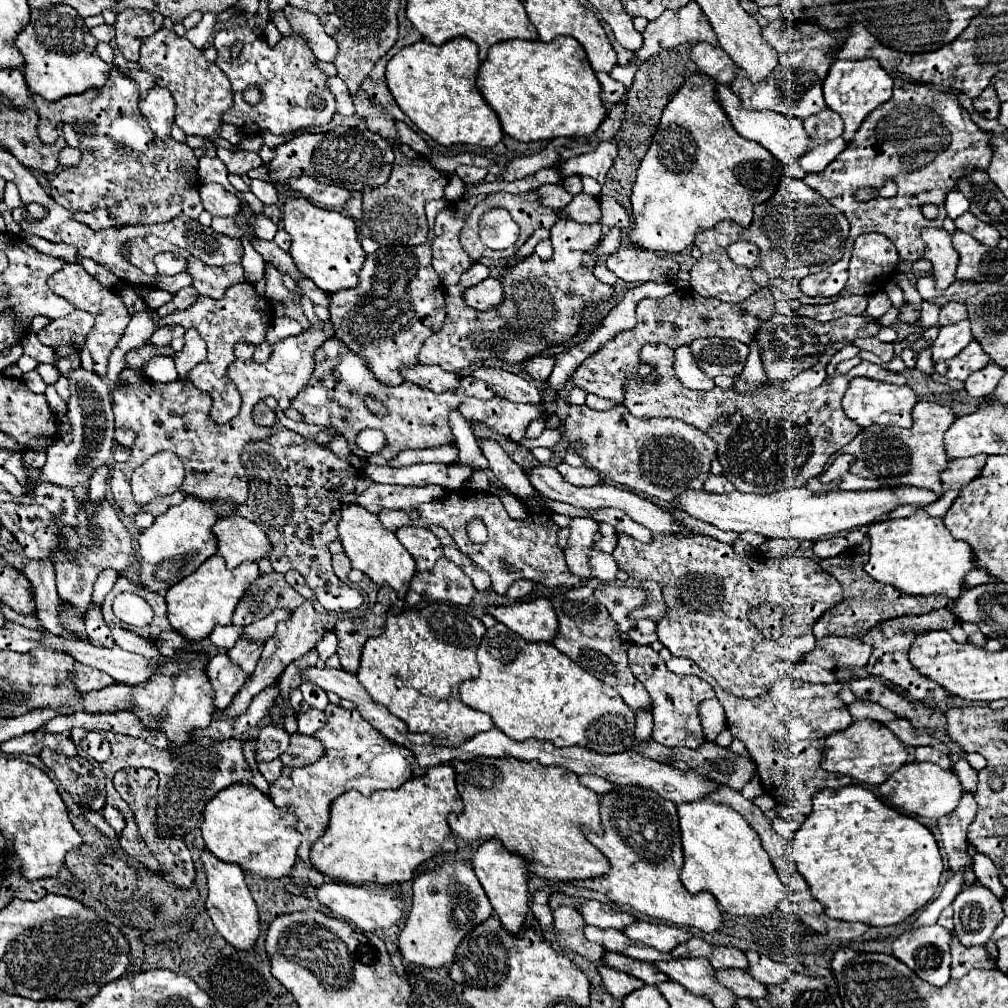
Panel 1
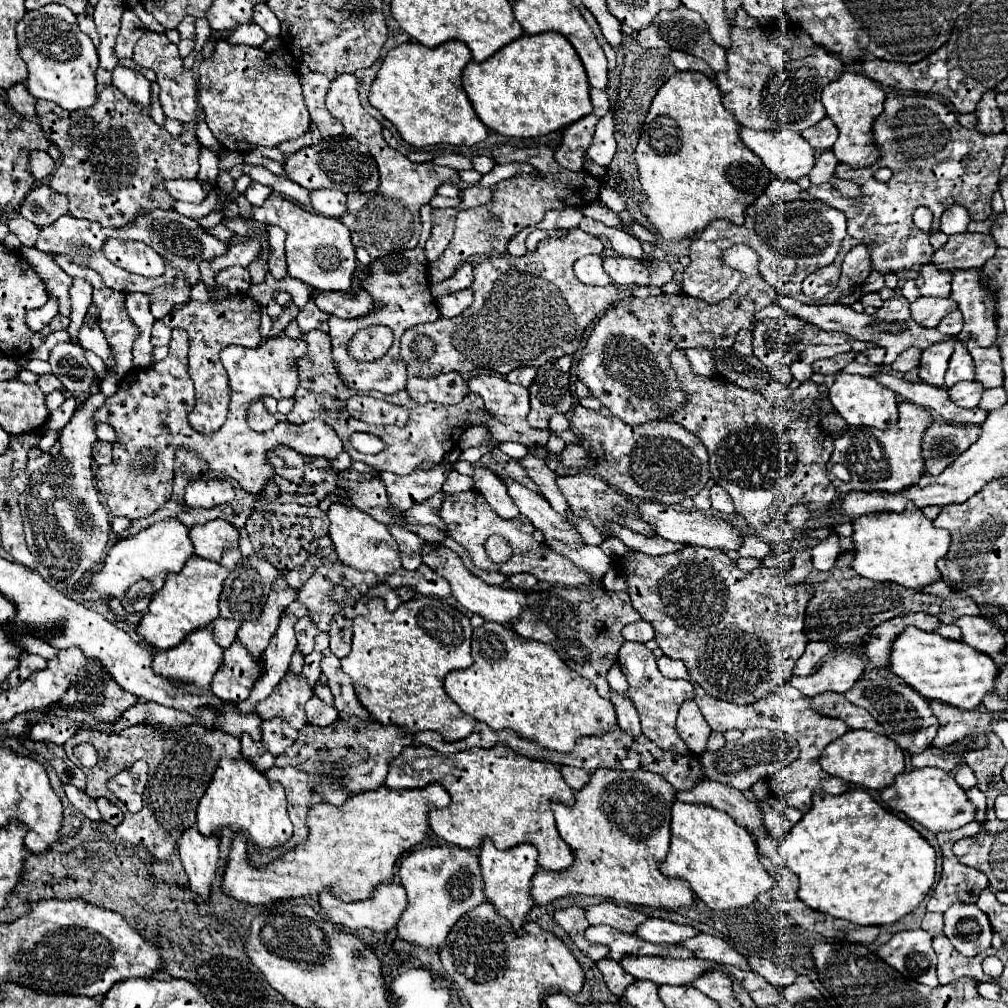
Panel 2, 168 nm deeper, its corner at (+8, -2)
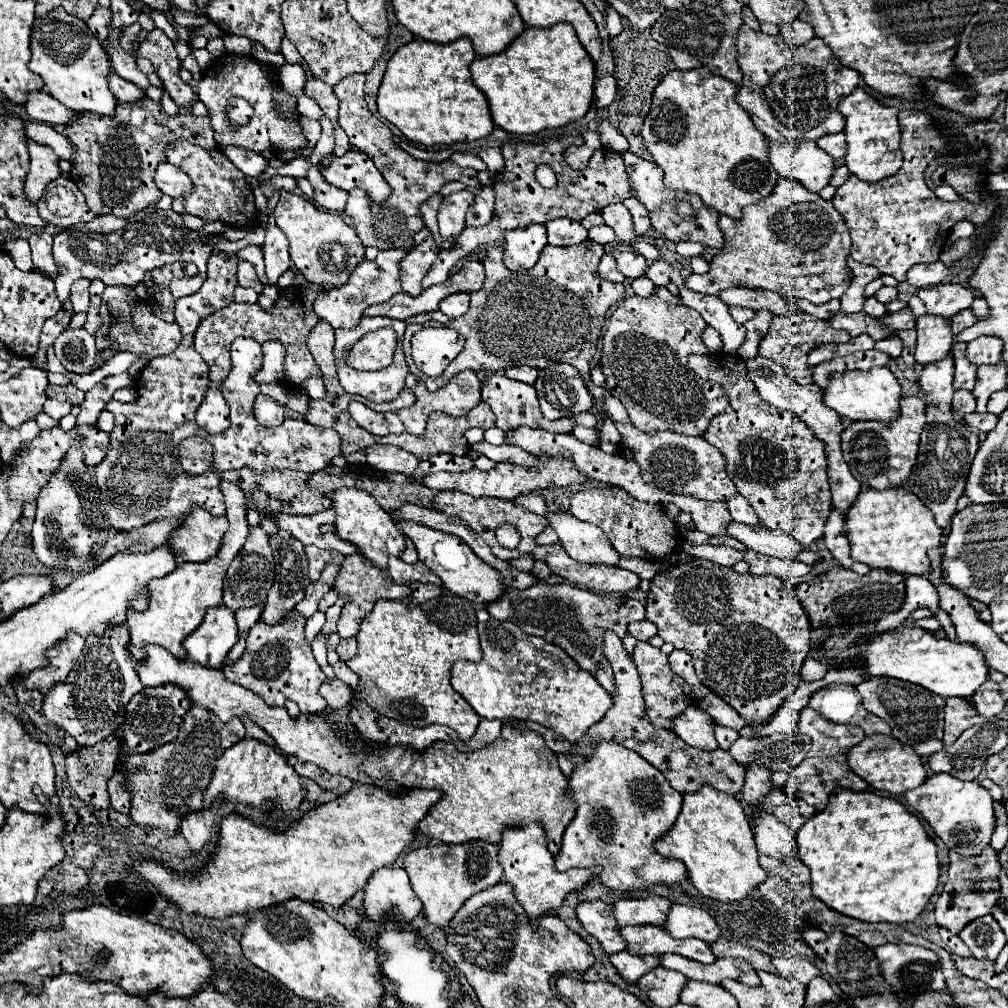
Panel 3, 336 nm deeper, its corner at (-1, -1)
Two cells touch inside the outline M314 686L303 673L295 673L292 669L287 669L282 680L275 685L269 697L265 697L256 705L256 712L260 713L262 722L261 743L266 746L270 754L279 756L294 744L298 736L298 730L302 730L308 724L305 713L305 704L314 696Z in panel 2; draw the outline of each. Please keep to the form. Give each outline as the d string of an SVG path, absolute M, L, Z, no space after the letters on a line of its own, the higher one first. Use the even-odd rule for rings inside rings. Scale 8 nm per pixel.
M287 669L282 680L275 685L269 697L265 697L256 705L256 712L266 721L281 717L292 728L302 730L308 724L305 704L314 696L314 686L303 673L295 673Z
M276 717L262 722L262 740L260 741L275 757L289 749L297 736L297 729L292 728L284 718Z

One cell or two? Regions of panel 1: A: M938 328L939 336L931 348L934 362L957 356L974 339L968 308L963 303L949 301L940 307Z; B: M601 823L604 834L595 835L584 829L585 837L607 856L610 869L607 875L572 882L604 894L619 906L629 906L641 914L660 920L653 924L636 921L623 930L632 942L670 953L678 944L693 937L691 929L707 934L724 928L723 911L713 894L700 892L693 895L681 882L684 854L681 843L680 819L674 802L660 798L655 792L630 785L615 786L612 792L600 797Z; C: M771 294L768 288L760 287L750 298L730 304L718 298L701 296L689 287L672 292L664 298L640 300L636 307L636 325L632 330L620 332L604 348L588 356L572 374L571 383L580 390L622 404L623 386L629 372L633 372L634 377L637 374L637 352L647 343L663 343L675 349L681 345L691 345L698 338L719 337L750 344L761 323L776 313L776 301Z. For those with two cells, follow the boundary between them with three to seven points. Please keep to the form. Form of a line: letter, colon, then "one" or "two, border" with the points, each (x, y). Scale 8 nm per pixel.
A: two, border (967, 319), (961, 319), (952, 324), (940, 325), (938, 327)
B: two, border (661, 922), (676, 924), (691, 928)
C: one

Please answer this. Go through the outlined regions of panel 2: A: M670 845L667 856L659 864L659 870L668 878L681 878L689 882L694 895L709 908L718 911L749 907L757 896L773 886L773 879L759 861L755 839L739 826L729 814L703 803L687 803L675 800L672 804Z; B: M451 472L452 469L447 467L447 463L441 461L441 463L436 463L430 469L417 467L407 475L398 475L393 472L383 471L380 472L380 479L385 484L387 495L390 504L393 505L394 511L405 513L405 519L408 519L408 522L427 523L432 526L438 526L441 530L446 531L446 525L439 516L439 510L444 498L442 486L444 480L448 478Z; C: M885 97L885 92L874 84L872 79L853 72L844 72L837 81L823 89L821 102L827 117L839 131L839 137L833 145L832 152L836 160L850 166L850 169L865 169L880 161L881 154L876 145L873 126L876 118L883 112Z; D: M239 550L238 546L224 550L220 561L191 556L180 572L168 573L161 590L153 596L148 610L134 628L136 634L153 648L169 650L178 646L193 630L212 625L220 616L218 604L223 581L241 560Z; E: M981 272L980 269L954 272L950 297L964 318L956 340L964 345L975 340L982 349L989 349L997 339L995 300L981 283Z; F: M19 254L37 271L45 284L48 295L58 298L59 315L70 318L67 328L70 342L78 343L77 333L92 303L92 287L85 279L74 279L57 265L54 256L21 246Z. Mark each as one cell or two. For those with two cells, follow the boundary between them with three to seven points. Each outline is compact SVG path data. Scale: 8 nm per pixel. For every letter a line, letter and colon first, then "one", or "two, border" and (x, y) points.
A: one
B: two, border (441, 491), (437, 491), (422, 501), (414, 503), (404, 512)
C: one
D: one
E: one
F: two, border (73, 278), (68, 289), (69, 316)

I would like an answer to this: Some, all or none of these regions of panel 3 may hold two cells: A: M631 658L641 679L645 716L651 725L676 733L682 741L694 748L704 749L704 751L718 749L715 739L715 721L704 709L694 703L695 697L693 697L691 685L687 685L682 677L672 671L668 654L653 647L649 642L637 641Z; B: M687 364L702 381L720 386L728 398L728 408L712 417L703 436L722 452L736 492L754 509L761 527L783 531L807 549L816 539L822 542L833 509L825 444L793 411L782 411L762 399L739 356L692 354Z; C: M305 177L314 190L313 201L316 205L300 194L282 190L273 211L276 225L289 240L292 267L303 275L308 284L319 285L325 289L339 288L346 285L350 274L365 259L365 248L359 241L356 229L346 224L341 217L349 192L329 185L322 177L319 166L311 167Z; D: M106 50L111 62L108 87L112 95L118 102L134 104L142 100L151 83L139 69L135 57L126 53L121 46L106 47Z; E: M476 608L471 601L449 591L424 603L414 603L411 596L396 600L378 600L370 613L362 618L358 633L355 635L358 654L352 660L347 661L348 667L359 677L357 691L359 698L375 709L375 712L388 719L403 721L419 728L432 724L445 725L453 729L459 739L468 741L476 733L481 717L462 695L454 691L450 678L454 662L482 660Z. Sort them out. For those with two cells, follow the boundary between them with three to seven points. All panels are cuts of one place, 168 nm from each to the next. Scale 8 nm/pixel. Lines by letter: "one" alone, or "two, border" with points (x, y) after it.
A: two, border (693, 703), (673, 721), (673, 731)
B: one
C: two, border (316, 206), (329, 212), (340, 214)
D: two, border (111, 70), (115, 71), (122, 78), (133, 82), (144, 91)
E: one

